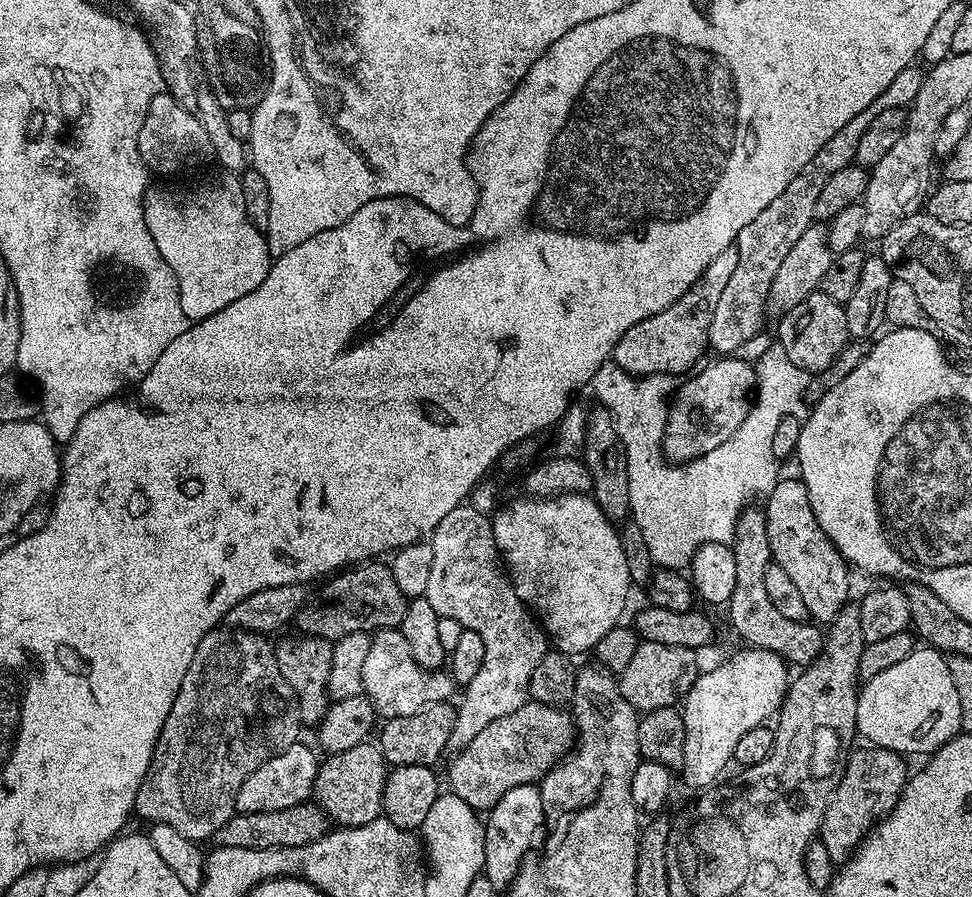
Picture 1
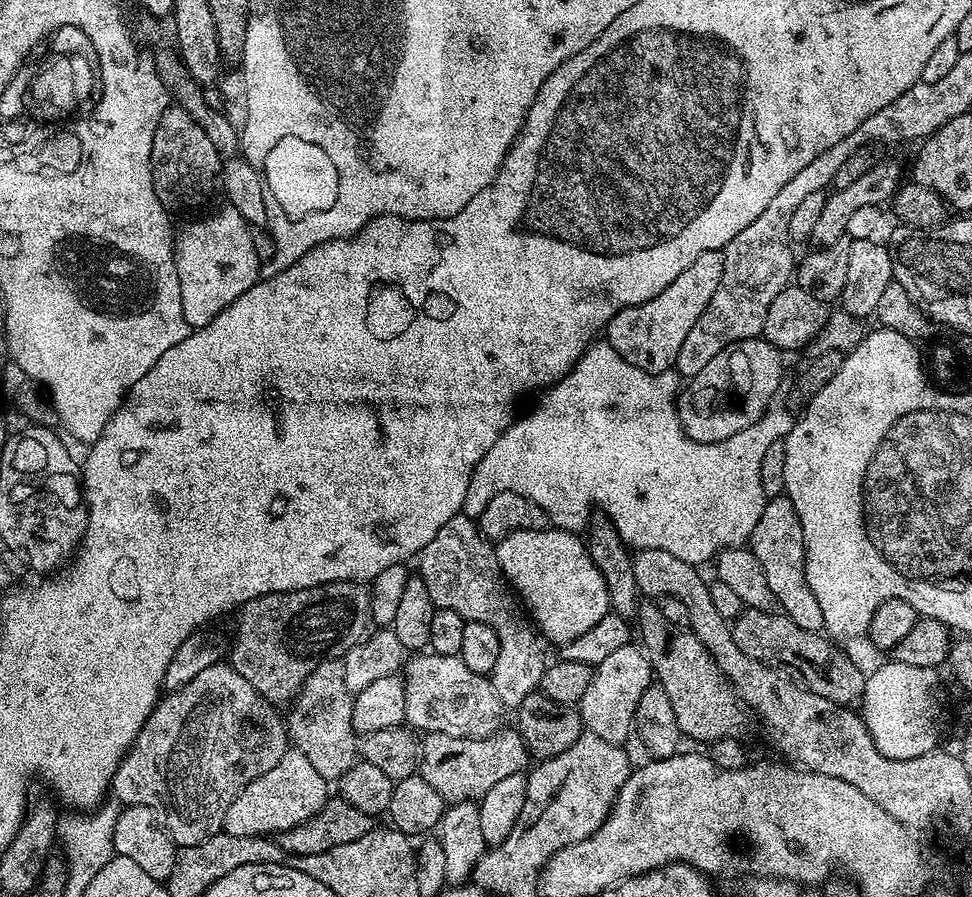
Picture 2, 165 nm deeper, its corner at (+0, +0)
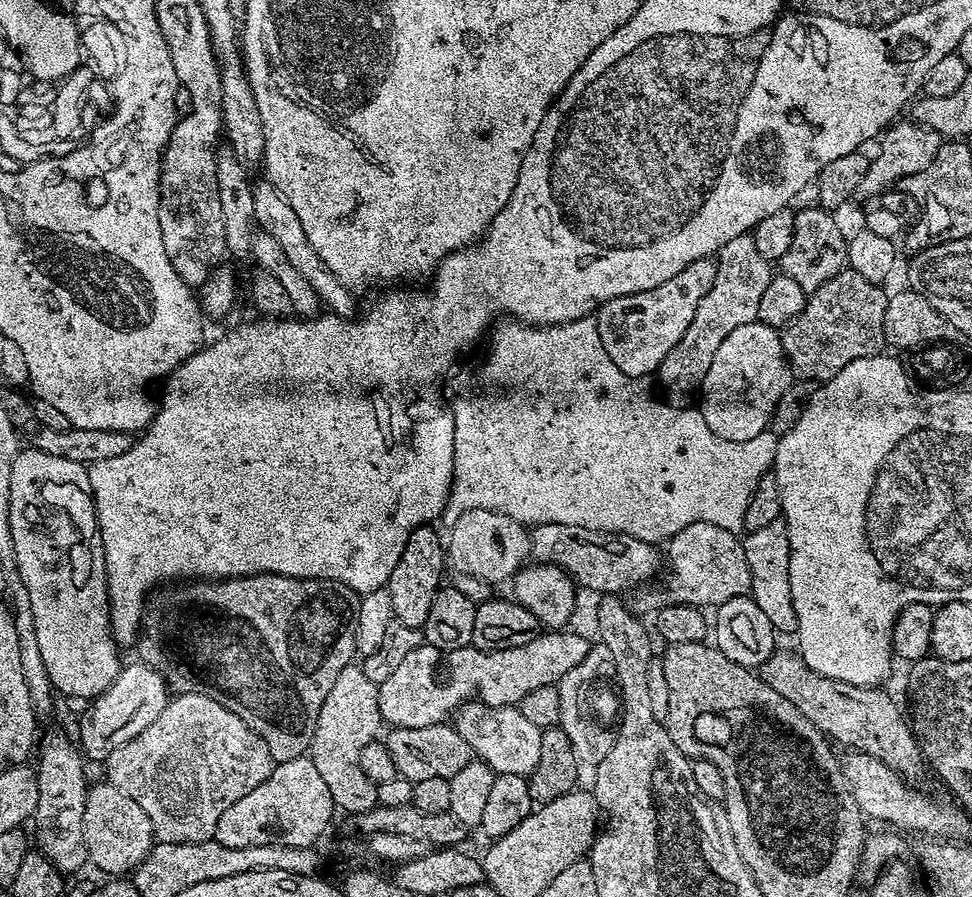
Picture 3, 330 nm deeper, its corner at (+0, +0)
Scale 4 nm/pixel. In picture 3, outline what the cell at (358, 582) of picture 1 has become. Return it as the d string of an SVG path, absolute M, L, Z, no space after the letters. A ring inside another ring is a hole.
M263 572L253 576L200 578L195 582L176 582L165 587L160 594L160 612L156 608L149 607L142 621L142 631L138 636L140 652L144 655L141 657L153 666L159 665L169 685L184 684L188 679L192 679L197 689L209 694L224 692L220 694L225 706L234 714L238 714L238 718L242 718L242 722L246 722L246 726L250 726L250 730L254 730L254 734L258 734L262 742L266 742L273 761L279 762L305 755L311 749L314 726L318 726L318 713L322 711L322 702L326 702L326 694L330 694L338 674L342 674L342 670L353 663L352 656L357 655L356 615L360 609L360 596L357 592L345 584L336 584L332 580L307 580Z

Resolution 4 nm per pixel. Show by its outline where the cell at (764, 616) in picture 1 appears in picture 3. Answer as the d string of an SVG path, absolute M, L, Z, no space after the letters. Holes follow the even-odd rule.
M796 650L773 652L772 657L760 665L758 674L766 686L771 686L778 694L782 694L786 702L798 706L798 710L802 710L802 714L806 714L806 718L810 718L810 722L814 722L814 726L829 741L837 745L845 744L843 747L848 750L870 754L886 762L886 766L905 778L913 778L920 771L925 771L926 761L920 751L920 741L913 734L905 713L904 716L900 713L899 706L892 701L890 693L883 692L883 687L854 686L850 682L826 678L810 670L810 666L806 666Z

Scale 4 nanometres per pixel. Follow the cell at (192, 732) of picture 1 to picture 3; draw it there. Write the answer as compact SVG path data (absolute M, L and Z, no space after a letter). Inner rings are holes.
M203 690L191 691L173 695L155 722L150 722L150 726L130 738L130 742L122 742L106 761L107 783L122 790L122 794L130 794L130 798L146 810L153 837L161 844L197 844L213 839L223 812L234 806L238 798L246 798L254 786L262 786L274 767L266 742L262 742L238 714L230 711L223 699Z

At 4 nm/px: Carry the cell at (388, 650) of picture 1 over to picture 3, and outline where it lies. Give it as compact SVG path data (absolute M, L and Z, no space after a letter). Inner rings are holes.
M479 699L469 700L456 709L454 727L462 738L466 738L473 753L497 774L518 774L527 778L538 766L538 757L542 754L542 730L527 720L519 707L499 708Z

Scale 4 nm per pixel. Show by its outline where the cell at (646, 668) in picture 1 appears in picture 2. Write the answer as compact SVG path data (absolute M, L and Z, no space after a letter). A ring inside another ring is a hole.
M629 642L619 650L614 650L614 654L602 658L602 662L595 665L590 686L586 686L586 692L580 699L578 711L585 729L606 742L623 745L624 739L633 735L638 702L653 684L652 663L635 643Z

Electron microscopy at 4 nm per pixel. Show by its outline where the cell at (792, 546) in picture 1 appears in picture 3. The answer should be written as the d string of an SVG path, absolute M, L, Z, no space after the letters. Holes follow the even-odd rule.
M783 519L770 522L770 526L762 526L762 530L754 530L743 537L746 550L746 563L750 565L752 579L752 600L758 602L759 608L770 618L770 626L778 634L795 633L798 626L798 614L794 610L794 598L790 594L790 538L788 527Z

